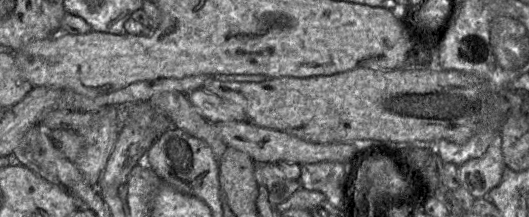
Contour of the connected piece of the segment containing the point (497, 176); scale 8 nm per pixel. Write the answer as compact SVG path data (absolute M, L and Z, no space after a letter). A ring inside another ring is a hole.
M497 134L483 156L459 166L460 186L467 189L475 199L484 198L500 183L505 168L502 137Z

